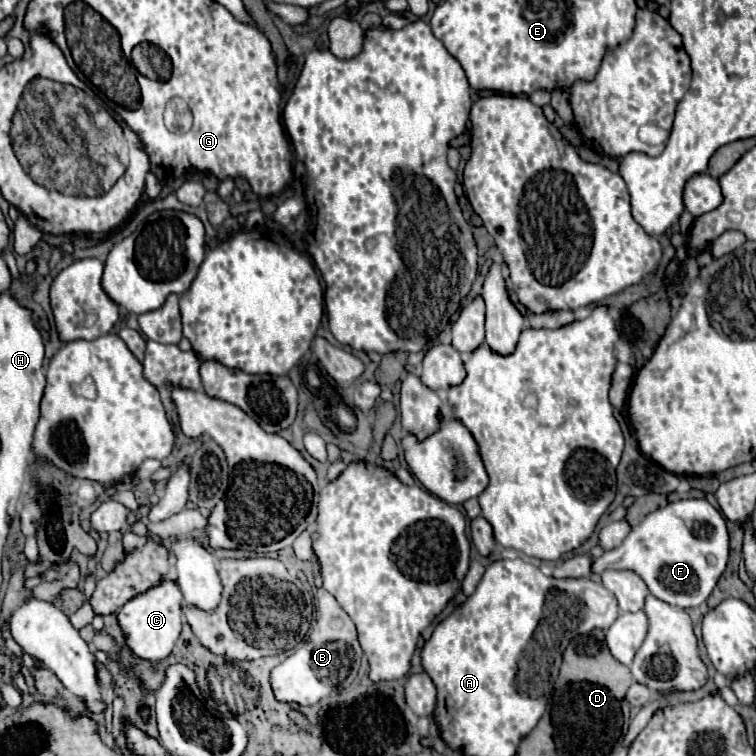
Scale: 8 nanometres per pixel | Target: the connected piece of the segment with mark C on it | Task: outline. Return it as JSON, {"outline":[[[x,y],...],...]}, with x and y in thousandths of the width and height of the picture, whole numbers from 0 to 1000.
{"outline":[[[217,765],[212,772],[196,778],[193,783],[172,791],[161,807],[156,810],[156,823],[167,836],[167,852],[183,870],[193,870],[198,876],[212,876],[220,870],[241,833],[241,783],[235,772],[225,765]]]}

